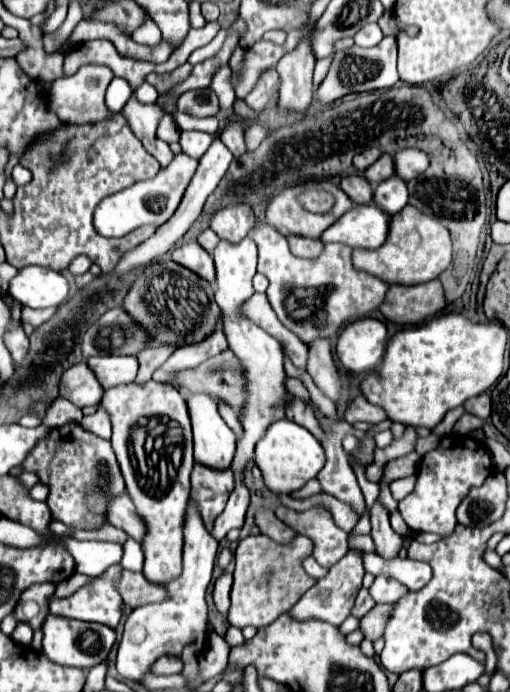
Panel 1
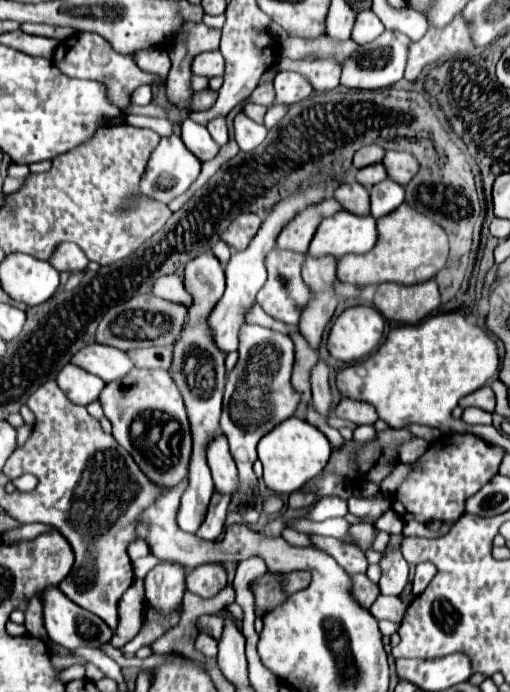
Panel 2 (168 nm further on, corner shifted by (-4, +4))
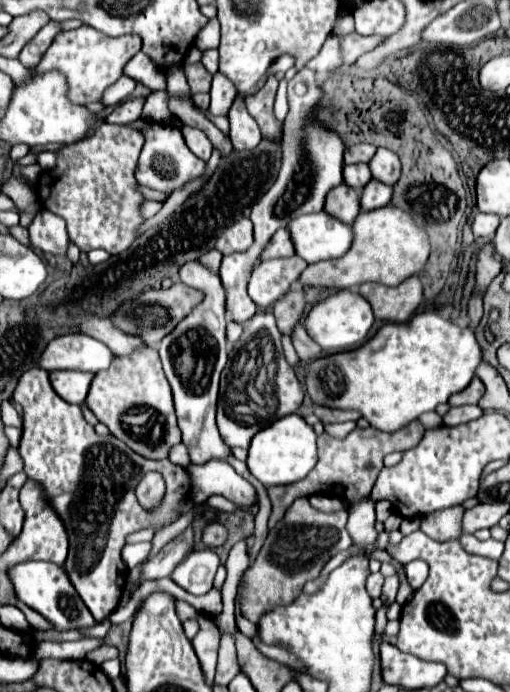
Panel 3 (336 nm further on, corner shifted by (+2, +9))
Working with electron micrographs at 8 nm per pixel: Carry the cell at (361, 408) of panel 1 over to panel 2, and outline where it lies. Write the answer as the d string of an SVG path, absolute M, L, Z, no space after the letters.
M341 399L341 403L335 407L335 415L347 421L353 421L355 425L365 425L365 423L375 423L379 415L375 413L373 405L367 405L365 401L355 401L355 399Z

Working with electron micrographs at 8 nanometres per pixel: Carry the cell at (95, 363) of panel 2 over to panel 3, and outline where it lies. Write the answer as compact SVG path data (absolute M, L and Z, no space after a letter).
M65 334L57 336L57 340L49 342L49 348L41 352L39 368L47 372L53 370L85 370L85 372L99 372L109 368L113 360L113 352L109 348L87 336L87 334Z

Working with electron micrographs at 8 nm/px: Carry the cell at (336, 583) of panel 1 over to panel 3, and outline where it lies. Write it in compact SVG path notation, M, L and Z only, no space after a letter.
M377 572L377 574L371 574L369 578L367 578L367 592L369 592L369 596L371 598L379 598L381 596L381 588L383 588L383 574L381 572Z

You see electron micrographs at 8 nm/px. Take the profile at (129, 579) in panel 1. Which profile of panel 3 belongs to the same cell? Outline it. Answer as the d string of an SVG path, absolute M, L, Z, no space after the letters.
M297 498L285 512L283 522L285 528L269 530L255 564L245 574L243 616L253 624L257 624L261 616L271 612L275 606L291 604L301 594L303 584L319 576L329 558L353 546L345 528L347 510L327 514L323 510L315 510L307 498Z

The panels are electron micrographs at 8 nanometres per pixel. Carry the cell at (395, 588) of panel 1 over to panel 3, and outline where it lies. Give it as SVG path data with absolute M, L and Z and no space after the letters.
M391 576L391 578L385 580L385 584L383 584L383 594L381 594L381 600L383 600L383 606L385 606L385 608L389 608L389 604L395 602L397 586L399 586L397 576Z

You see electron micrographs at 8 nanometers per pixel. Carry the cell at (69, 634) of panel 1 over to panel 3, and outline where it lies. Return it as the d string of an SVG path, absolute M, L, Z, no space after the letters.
M19 562L9 570L9 578L13 582L15 594L21 602L29 608L43 614L55 630L69 630L69 628L83 628L93 626L95 620L91 612L85 608L83 600L77 596L73 584L69 584L69 576L65 576L65 568L53 562Z

